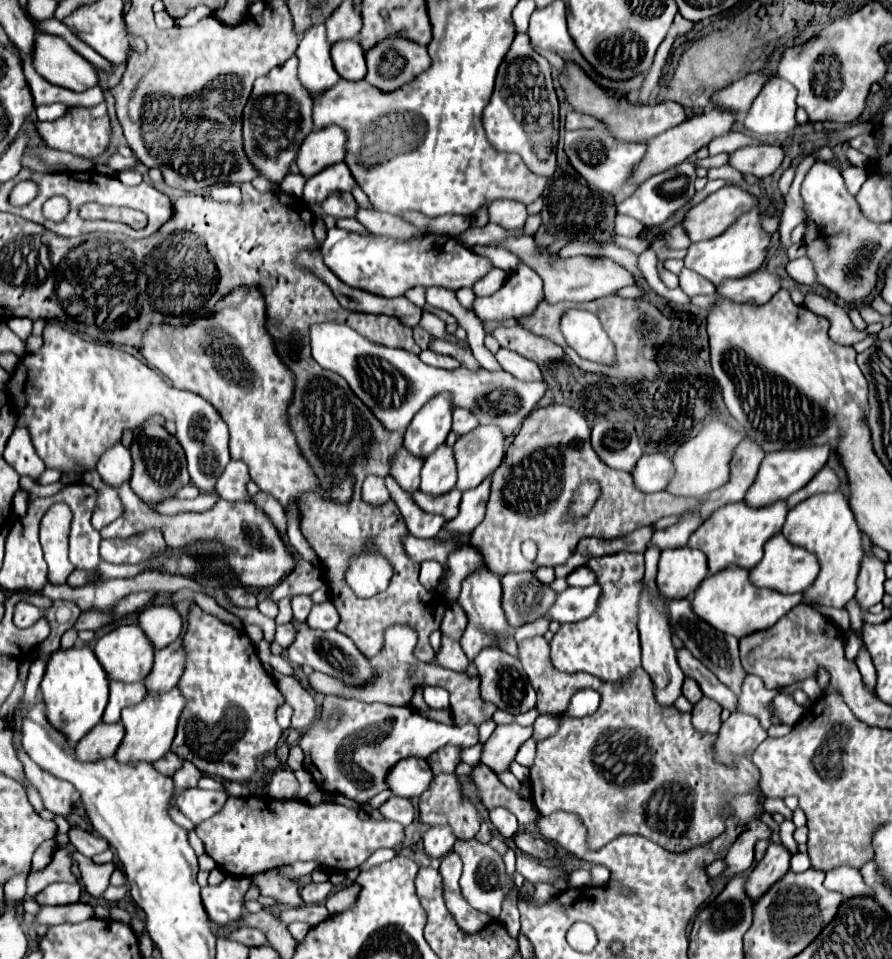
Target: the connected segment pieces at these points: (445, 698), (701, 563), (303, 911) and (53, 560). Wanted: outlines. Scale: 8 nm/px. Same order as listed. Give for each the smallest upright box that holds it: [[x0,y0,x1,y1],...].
[[424,686,450,708],[658,548,708,600],[280,906,330,926],[40,504,74,584]]

